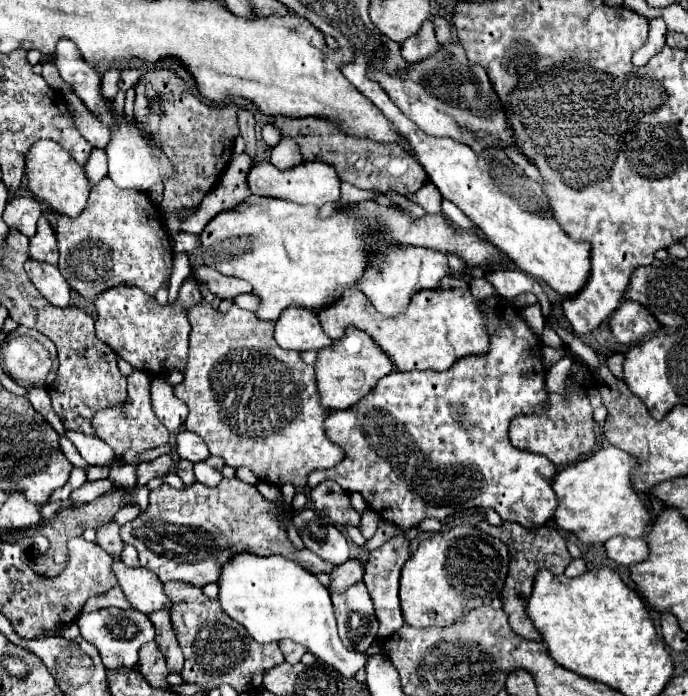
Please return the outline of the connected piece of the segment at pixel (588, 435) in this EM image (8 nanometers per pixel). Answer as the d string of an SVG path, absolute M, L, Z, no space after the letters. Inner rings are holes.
M584 384L568 390L566 394L548 392L548 400L546 400L546 406L542 408L542 412L516 416L510 422L510 440L516 448L544 454L558 468L566 468L566 466L570 466L570 464L574 464L594 452L596 420L594 420L592 412L594 412L594 408L588 400Z

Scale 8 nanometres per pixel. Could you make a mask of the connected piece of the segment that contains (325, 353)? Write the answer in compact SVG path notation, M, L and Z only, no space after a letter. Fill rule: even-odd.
M352 326L346 330L346 334L340 340L334 340L332 346L318 352L318 362L314 368L316 368L316 380L322 396L322 406L330 410L352 408L356 402L360 402L360 398L364 398L376 386L380 378L396 370L394 362L372 340L372 336Z

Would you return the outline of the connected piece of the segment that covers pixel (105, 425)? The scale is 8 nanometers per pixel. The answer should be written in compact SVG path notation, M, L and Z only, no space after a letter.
M134 370L134 374L128 378L126 402L116 404L112 408L104 408L102 412L96 412L96 416L92 418L92 426L96 436L102 438L106 444L110 444L116 458L124 464L140 464L142 452L158 448L160 444L166 444L170 440L170 432L164 428L164 424L156 418L152 410L150 378L140 370Z

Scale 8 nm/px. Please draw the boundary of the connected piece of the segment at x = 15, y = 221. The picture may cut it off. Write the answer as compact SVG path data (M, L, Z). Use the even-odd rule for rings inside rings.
M26 196L12 198L4 210L4 222L10 228L20 230L28 238L36 234L36 222L40 216L42 216L40 202L36 202L34 198L26 198Z

